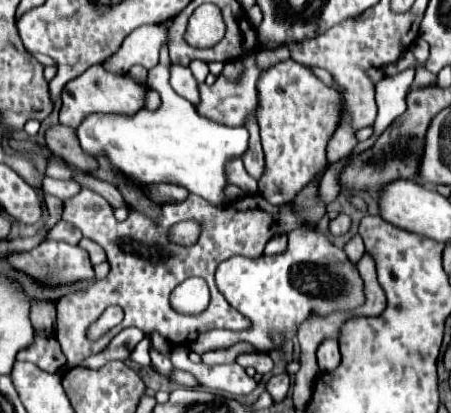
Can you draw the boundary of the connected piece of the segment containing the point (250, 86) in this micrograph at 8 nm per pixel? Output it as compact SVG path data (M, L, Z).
M250 54L246 58L240 58L242 64L244 64L244 74L238 82L226 82L222 76L218 76L218 80L208 86L208 84L198 84L198 90L200 90L200 102L196 104L196 112L200 116L206 116L208 120L212 122L218 122L218 124L224 124L224 126L244 126L244 118L246 114L250 112L256 112L256 106L258 106L258 92L256 92L256 82L260 78L260 70L256 68L254 64L254 56L256 54Z

